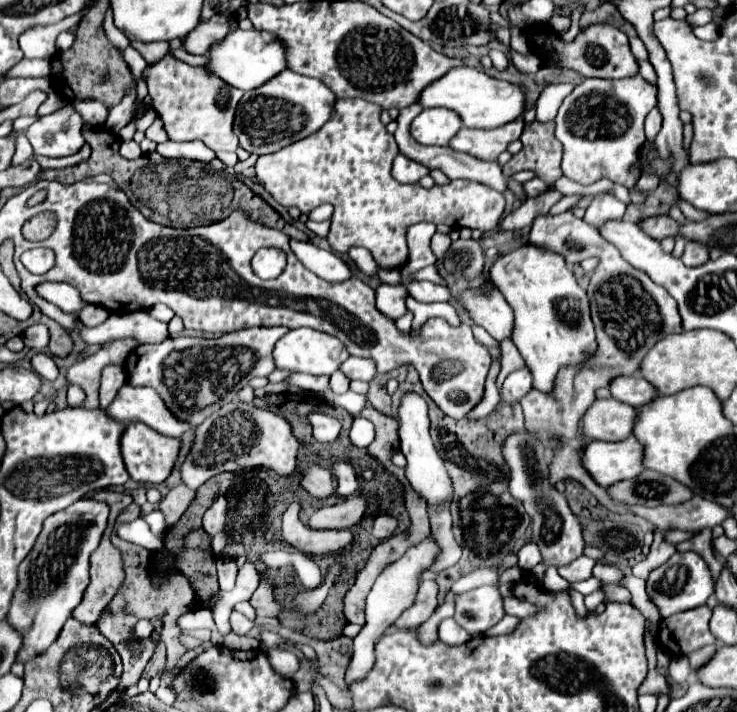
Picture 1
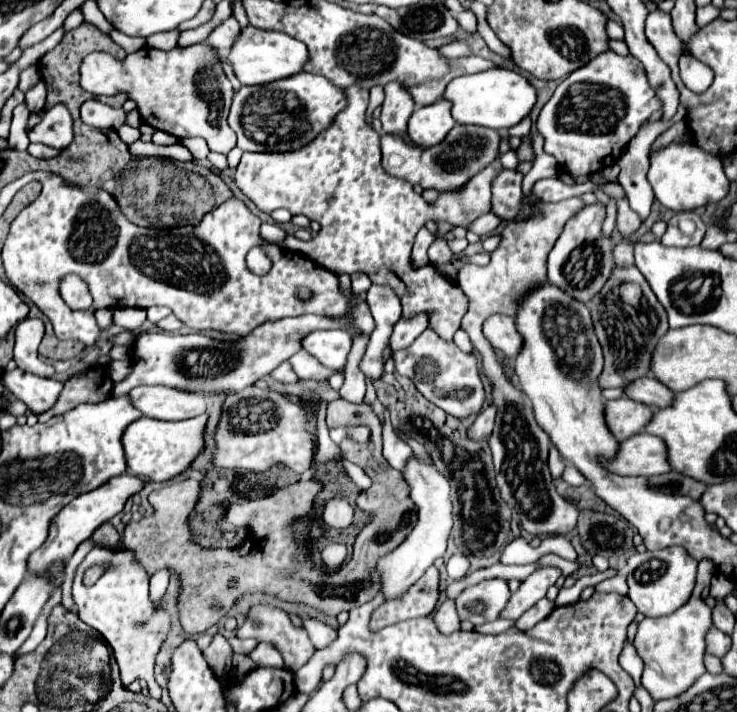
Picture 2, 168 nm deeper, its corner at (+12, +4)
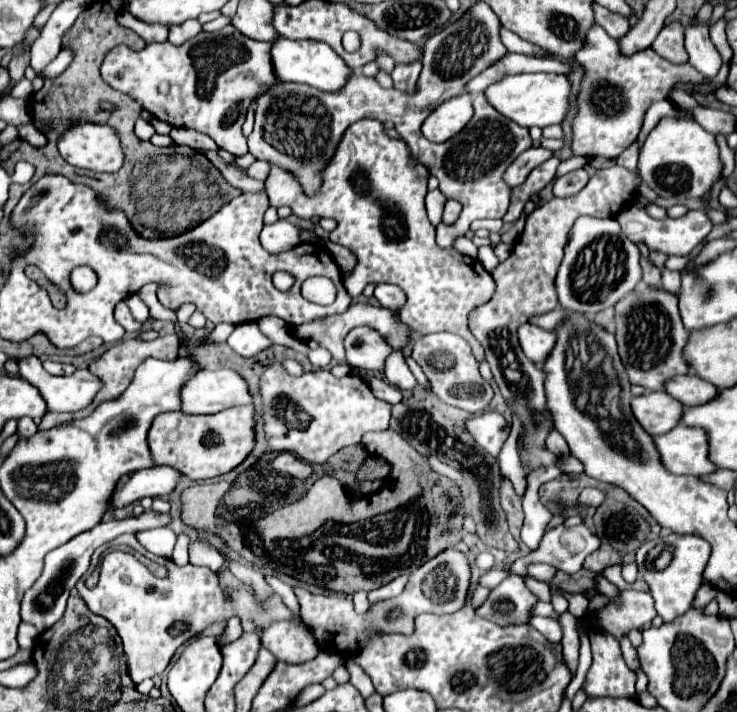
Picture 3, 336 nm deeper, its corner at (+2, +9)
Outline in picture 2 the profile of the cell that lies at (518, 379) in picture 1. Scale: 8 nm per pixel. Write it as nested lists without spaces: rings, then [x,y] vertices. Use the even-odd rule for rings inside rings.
[[[492,403],[478,413],[474,425],[470,427],[470,437],[472,439],[488,439],[488,435],[492,433],[492,427],[494,427],[494,417],[496,417],[496,405]]]

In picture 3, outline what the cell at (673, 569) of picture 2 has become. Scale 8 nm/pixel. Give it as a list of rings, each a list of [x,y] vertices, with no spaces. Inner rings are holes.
[[[664,534],[648,540],[636,552],[638,574],[648,582],[650,594],[656,600],[656,612],[664,622],[672,622],[692,606],[692,600],[702,584],[702,574],[710,558],[710,544],[698,536]]]

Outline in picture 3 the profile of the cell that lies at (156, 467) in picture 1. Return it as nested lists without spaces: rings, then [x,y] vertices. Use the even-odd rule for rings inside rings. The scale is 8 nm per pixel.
[[[254,406],[228,408],[210,416],[164,412],[154,420],[148,434],[152,458],[156,464],[174,466],[192,480],[206,480],[228,474],[250,456],[256,444],[254,414],[256,414]]]

